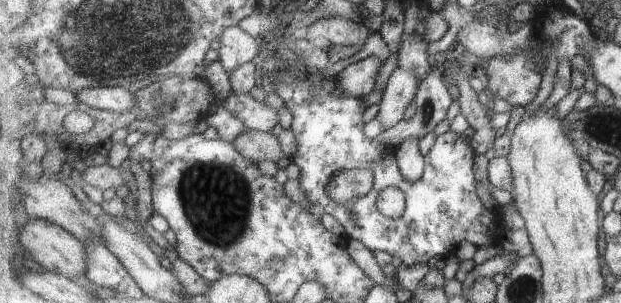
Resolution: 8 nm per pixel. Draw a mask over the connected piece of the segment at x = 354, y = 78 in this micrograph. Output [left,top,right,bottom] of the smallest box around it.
[333,55,384,97]

